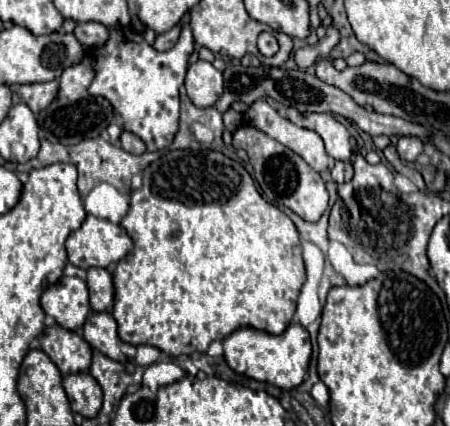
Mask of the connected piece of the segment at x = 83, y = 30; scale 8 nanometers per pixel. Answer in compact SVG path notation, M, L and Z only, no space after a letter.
M81 22L75 28L75 38L79 38L83 48L99 48L107 40L107 26L99 22Z

